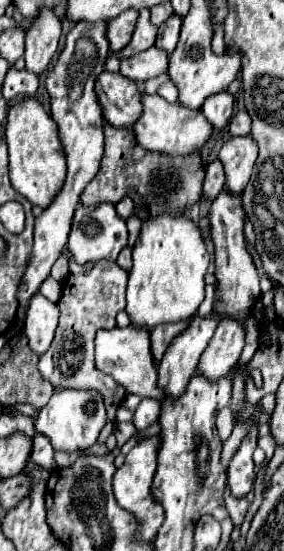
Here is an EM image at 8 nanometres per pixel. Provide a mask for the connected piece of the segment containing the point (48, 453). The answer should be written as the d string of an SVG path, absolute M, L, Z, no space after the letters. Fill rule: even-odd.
M36 433L34 443L32 443L32 455L30 455L30 459L34 463L38 463L40 467L48 469L48 471L52 471L56 467L54 465L54 449L52 449L52 445L50 445L50 441L48 441L46 435Z

